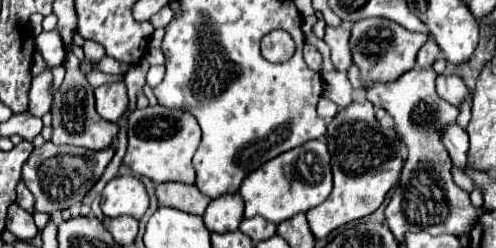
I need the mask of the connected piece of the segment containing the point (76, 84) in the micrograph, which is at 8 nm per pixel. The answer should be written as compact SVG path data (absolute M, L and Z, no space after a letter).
M68 52L66 56L66 78L60 90L54 94L52 102L52 142L54 144L74 144L88 150L102 150L110 146L118 134L118 124L104 120L94 108L94 88L88 84L86 76L78 70L78 58Z

